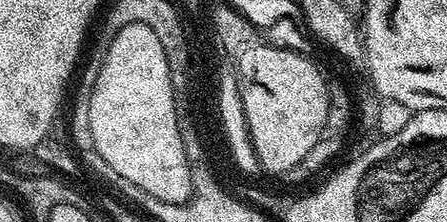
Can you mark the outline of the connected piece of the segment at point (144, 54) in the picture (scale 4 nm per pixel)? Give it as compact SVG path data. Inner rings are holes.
M128 23L115 33L97 74L94 92L91 93L90 125L94 137L93 148L115 169L115 173L127 177L127 181L132 181L159 201L167 201L171 205L189 202L193 195L193 171L189 167L177 124L167 53L159 37L155 37L155 29L142 23Z

